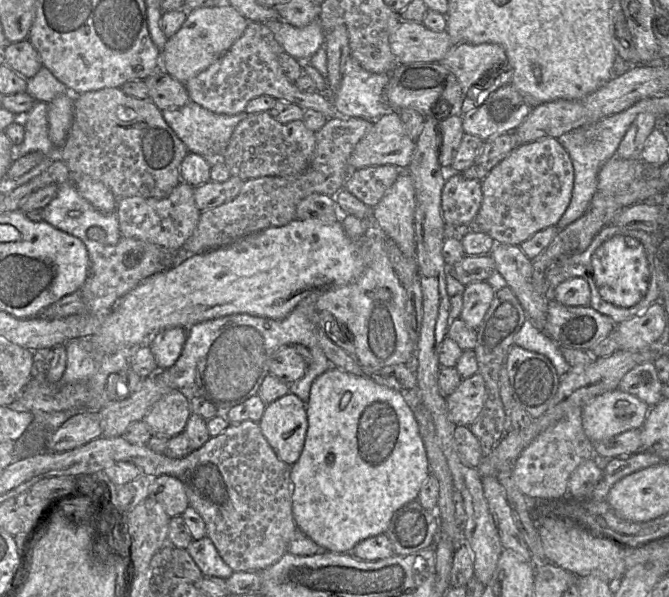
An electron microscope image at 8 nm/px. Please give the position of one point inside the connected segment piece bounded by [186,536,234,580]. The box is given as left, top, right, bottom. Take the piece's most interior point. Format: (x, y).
(203, 552)

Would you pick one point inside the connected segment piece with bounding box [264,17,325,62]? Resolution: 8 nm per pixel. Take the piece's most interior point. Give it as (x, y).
(302, 43)

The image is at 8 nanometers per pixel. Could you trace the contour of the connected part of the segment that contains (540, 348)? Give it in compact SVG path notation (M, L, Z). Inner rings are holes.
M526 320L515 335L514 345L547 357L555 367L560 379L571 369L561 353L560 347L530 320Z

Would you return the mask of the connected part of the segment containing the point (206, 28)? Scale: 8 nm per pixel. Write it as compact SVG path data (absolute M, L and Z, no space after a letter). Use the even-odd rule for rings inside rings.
M227 3L196 8L187 12L183 25L173 36L167 38L161 52L162 69L183 84L208 68L227 52L251 22Z

